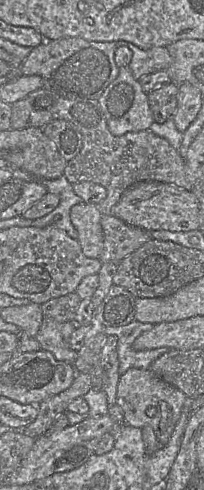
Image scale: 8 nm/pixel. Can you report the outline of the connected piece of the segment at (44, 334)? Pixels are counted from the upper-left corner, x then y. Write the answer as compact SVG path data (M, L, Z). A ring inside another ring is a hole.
M45 318L36 334L41 350L48 351L59 360L74 364L78 353L69 346L69 338L78 325L74 321L58 322Z

